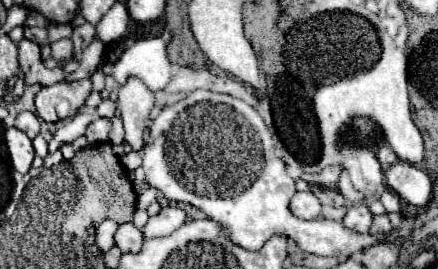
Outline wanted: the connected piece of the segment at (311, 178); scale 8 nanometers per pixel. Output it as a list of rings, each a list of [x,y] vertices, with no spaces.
[[[329,166],[321,174],[303,174],[301,178],[307,182],[313,182],[313,184],[319,184],[319,186],[329,186],[329,184],[335,184],[339,180],[341,170],[343,170],[341,166]]]

